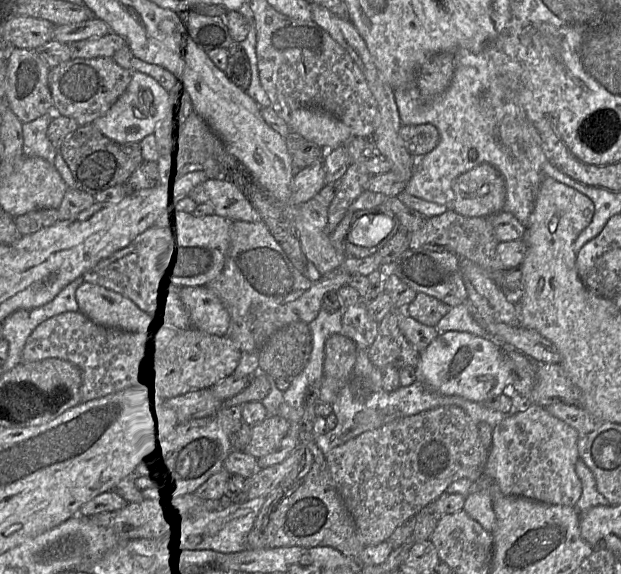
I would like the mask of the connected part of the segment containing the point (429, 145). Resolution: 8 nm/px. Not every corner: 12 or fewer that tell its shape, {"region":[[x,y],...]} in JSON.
{"region":[[431,124],[403,125],[405,148],[414,157],[431,152],[439,143]]}

